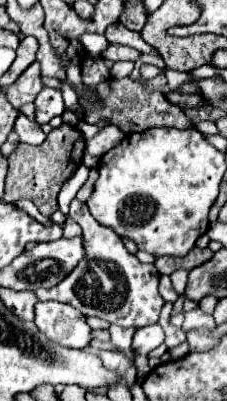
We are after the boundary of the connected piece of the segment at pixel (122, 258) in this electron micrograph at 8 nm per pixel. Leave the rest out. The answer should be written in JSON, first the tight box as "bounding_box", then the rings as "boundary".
{"bounding_box":[35,200,165,328],"boundary":[[[79,200],[71,202],[69,216],[83,228],[85,232],[85,248],[87,256],[79,262],[79,266],[55,288],[35,290],[39,300],[59,300],[75,306],[85,316],[97,316],[121,328],[143,328],[155,324],[165,300],[157,292],[159,272],[151,264],[143,264],[131,254],[121,238],[113,232],[113,228],[105,228],[97,224],[97,220],[89,214],[89,208]]]}

